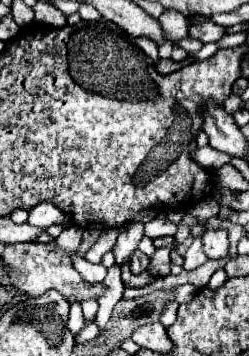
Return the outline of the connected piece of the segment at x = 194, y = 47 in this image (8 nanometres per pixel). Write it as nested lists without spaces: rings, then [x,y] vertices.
[[[184,37],[180,41],[172,41],[176,47],[182,47],[186,53],[196,53],[202,49],[202,41],[198,39],[192,39],[192,37]]]

